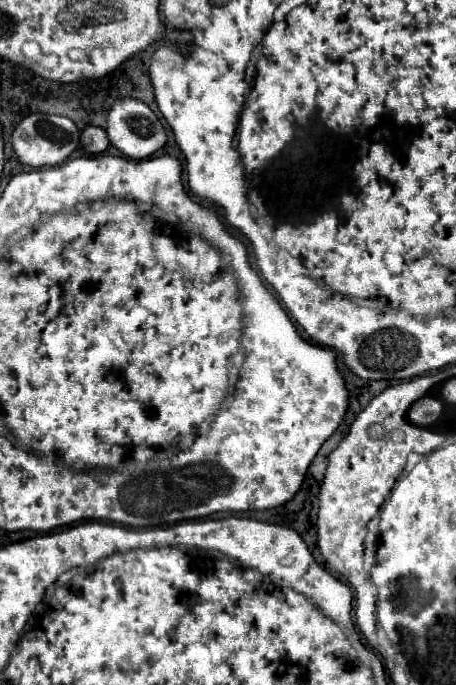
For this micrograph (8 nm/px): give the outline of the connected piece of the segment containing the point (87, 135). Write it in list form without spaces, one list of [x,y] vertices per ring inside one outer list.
[[[86,126],[82,130],[82,146],[86,152],[90,154],[102,154],[108,146],[110,146],[110,140],[108,140],[108,134],[104,128],[98,128],[98,126]]]

